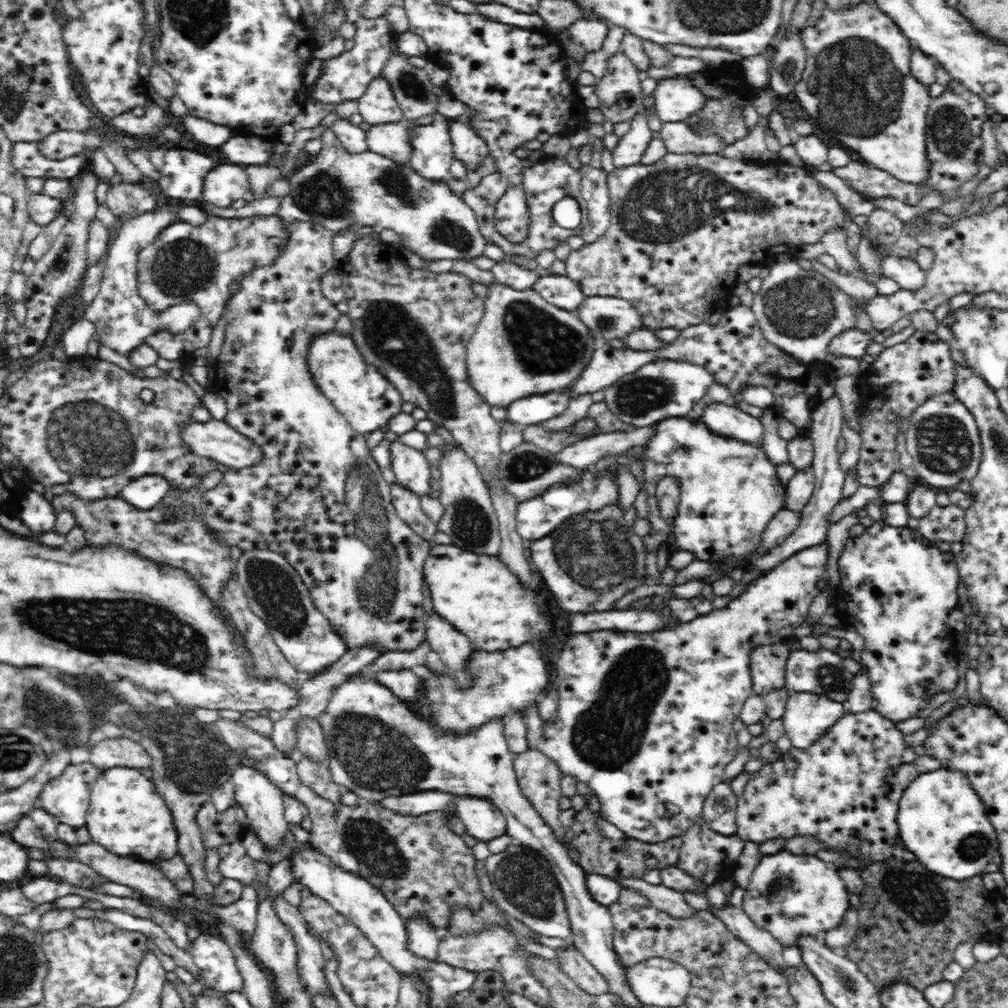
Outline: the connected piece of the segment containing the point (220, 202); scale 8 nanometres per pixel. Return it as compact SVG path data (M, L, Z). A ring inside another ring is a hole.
M218 163L206 173L203 198L206 203L220 208L227 208L242 194L248 192L248 177L243 165Z

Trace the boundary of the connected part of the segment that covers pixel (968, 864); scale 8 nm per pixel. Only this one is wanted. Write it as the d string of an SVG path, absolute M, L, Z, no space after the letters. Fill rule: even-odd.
M953 768L936 769L919 774L903 789L899 800L897 814L898 836L905 843L905 848L914 853L928 870L935 874L965 880L984 872L984 867L991 863L994 856L999 855L999 836L991 823L983 798L972 786L972 780L963 770Z

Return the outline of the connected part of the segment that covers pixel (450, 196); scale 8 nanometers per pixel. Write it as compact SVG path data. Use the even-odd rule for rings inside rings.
M335 127L326 128L320 134L322 147L316 158L305 166L295 169L290 177L291 191L281 200L281 207L272 217L280 222L292 220L313 220L321 222L328 230L343 232L350 223L373 225L377 228L393 228L399 232L411 246L413 252L421 256L431 256L442 260L449 258L453 261L464 259L471 261L481 257L488 243L479 229L475 213L458 196L452 193L445 183L437 182L430 185L412 167L400 167L381 154L368 151L359 155L348 155L337 141Z

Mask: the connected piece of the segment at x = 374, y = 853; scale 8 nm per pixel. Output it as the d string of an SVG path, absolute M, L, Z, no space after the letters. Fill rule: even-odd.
M221 718L216 725L231 749L239 747L248 755L253 754L259 760L258 771L308 807L308 817L313 822L309 832L312 846L342 869L379 887L406 922L422 920L434 931L442 932L450 926L454 910L481 913L486 900L480 887L476 859L462 838L446 827L443 811L412 816L380 808L374 802L358 806L332 804L302 783L297 765L292 759L282 757L269 737L260 735L239 720Z

